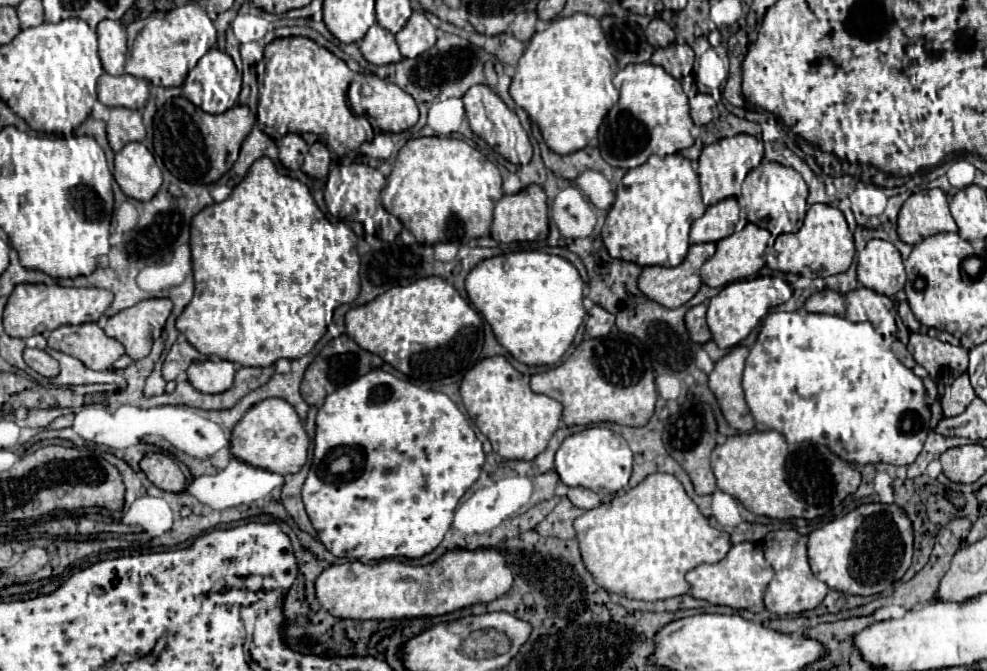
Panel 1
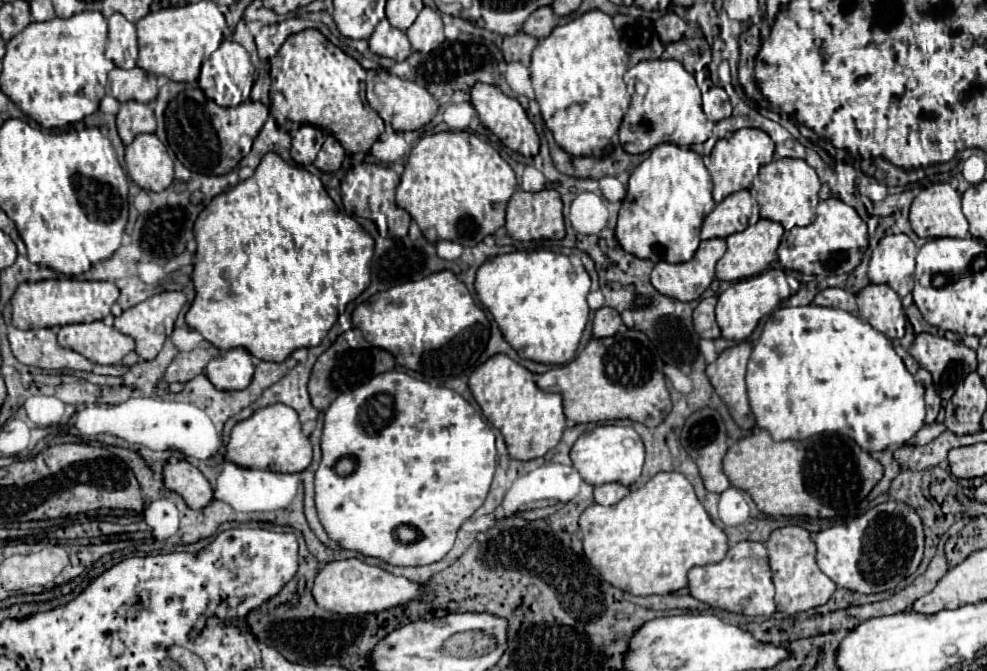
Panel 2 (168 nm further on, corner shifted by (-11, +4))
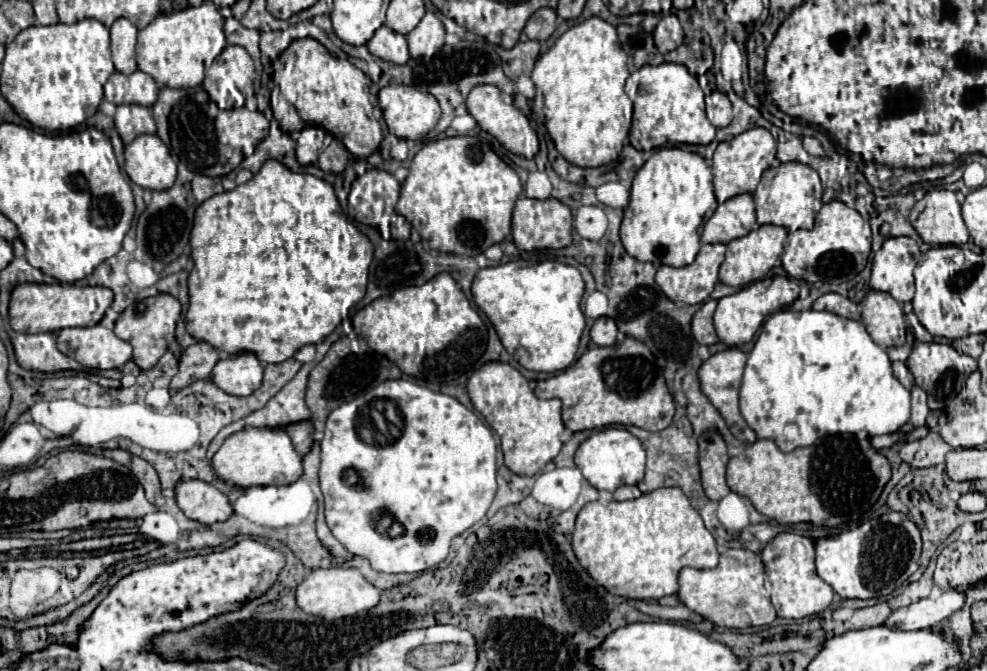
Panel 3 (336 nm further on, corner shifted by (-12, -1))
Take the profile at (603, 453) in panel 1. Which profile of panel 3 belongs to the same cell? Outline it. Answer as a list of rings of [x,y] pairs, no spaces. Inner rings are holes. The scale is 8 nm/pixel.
[[[604,428],[594,432],[586,438],[574,456],[576,466],[580,468],[582,476],[596,488],[596,490],[616,490],[624,484],[638,484],[644,478],[644,462],[646,452],[636,436],[632,436],[624,428]]]

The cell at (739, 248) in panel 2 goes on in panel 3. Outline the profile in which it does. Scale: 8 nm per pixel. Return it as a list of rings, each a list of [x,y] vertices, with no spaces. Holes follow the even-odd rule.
[[[760,226],[750,234],[736,238],[726,244],[726,260],[720,266],[720,282],[728,286],[744,286],[756,280],[762,280],[766,272],[774,266],[780,266],[780,256],[784,250],[786,228],[782,226]]]

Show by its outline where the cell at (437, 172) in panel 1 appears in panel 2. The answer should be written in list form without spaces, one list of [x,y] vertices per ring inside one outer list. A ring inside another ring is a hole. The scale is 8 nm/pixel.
[[[445,131],[423,137],[413,147],[397,187],[397,205],[411,215],[429,243],[447,239],[473,247],[505,225],[503,209],[515,189],[515,171],[489,143],[467,131]]]

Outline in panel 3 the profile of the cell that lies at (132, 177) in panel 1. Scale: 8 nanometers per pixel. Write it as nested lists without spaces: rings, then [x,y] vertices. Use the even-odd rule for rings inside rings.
[[[142,134],[124,148],[126,174],[148,190],[168,190],[176,180],[176,164],[156,134]]]

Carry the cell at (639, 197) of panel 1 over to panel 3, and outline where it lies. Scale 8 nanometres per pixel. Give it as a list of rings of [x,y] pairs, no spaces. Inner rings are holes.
[[[683,147],[660,148],[656,150],[648,162],[636,172],[632,190],[630,190],[630,204],[624,210],[624,220],[620,226],[620,238],[626,252],[642,262],[652,262],[656,268],[660,264],[666,266],[688,266],[694,262],[700,250],[700,230],[702,224],[714,214],[716,210],[716,196],[712,188],[712,172],[706,166],[704,158]]]

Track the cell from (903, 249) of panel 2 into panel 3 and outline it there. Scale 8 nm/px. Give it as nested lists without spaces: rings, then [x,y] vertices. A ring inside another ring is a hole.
[[[888,238],[874,254],[870,286],[892,294],[900,304],[914,298],[914,268],[920,248],[912,238]]]

